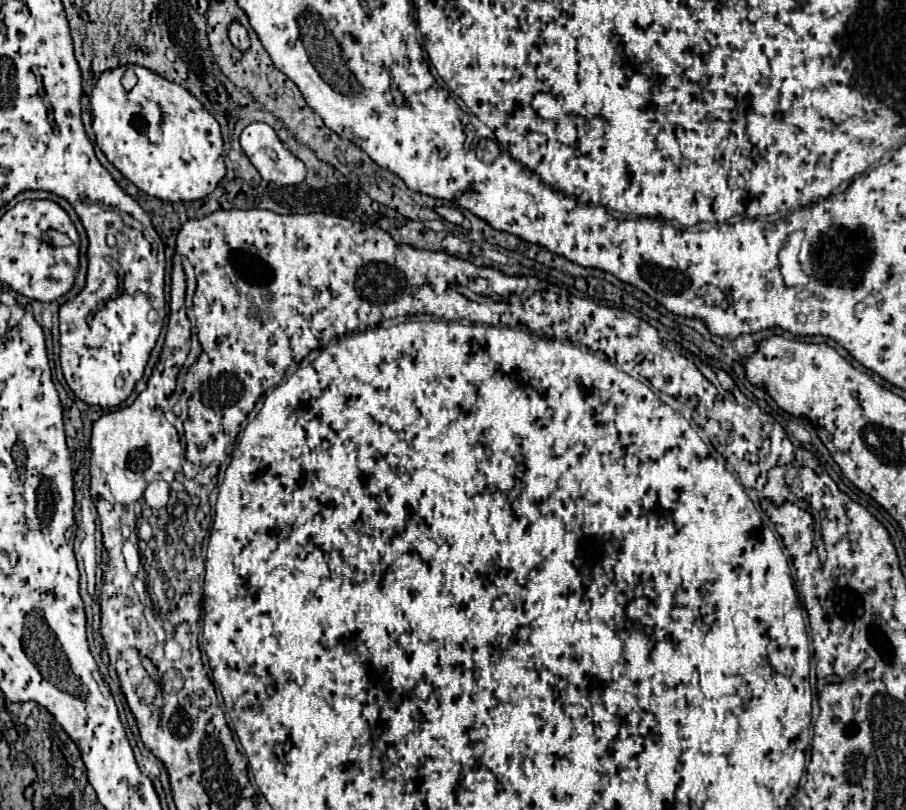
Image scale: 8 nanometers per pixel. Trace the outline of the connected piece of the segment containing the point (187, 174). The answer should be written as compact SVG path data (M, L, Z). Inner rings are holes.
M119 66L109 72L103 72L91 92L91 116L95 142L107 160L139 190L149 196L181 202L181 200L199 200L215 190L217 182L225 176L223 162L223 138L217 120L205 110L205 106L191 96L183 86L165 80L157 72L151 72L143 66ZM127 68L133 68L137 74L137 86L125 90L121 78Z

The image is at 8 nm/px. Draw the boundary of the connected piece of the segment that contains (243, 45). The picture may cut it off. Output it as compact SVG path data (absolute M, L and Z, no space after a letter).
M233 20L231 26L229 26L229 38L231 38L233 46L239 48L241 52L245 52L245 50L249 48L249 36L247 36L247 30L245 30L245 26L239 24L237 20Z

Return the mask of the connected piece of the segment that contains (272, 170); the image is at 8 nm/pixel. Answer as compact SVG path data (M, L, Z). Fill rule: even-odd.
M253 122L241 132L239 140L245 156L259 170L263 180L281 186L305 180L305 164L283 146L271 126Z

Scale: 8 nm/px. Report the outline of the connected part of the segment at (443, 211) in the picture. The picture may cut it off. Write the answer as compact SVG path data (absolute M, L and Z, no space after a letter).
M441 206L434 209L436 213L445 221L448 221L453 224L461 225L461 223L464 220L464 216L459 208L456 208L454 206L447 207L447 206Z

